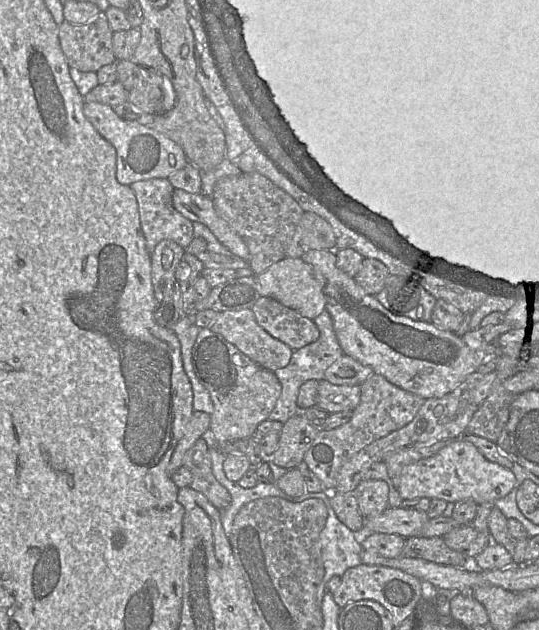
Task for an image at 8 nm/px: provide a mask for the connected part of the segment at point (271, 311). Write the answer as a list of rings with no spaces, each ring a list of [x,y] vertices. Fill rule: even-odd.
[[[260,296],[251,310],[259,326],[293,351],[319,338],[320,332],[313,320],[273,298]]]

